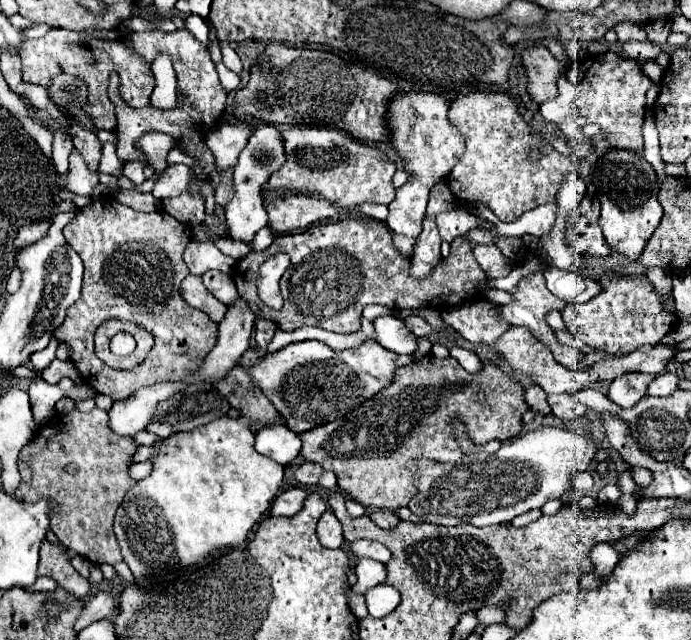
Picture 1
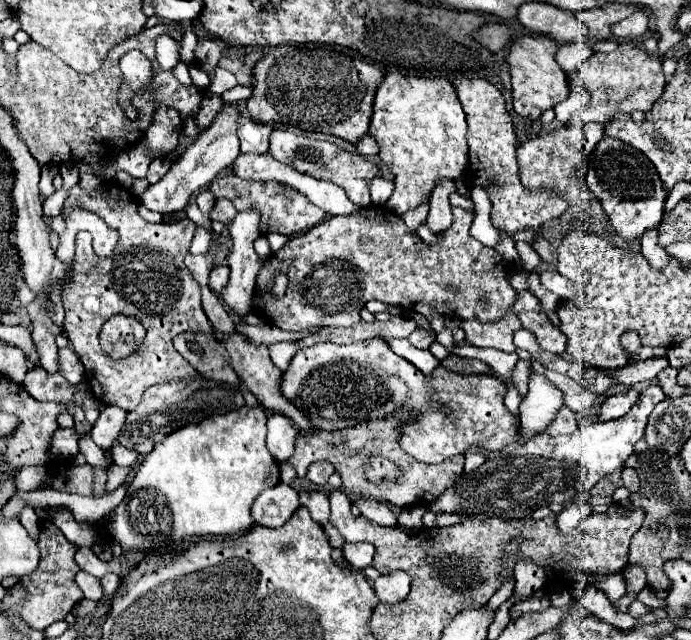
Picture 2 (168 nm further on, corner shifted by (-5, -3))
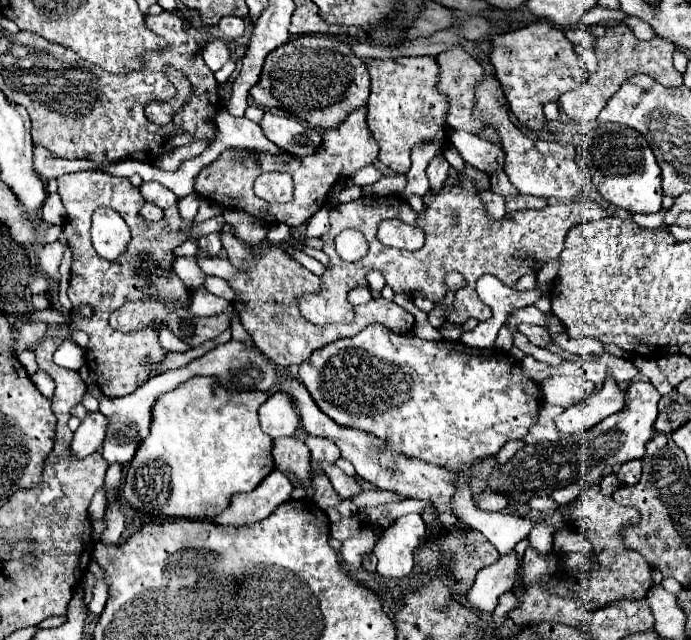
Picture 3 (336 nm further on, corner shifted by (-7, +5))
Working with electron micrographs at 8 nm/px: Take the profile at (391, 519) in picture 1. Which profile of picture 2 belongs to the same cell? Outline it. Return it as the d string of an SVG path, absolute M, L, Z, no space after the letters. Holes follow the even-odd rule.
M356 498L354 504L360 508L360 514L366 520L376 522L380 526L396 526L396 516L384 502L378 502L372 498Z

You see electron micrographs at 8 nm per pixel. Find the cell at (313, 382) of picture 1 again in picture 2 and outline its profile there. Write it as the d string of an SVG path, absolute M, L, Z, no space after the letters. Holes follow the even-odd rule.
M382 338L346 346L322 342L310 350L298 350L288 372L284 372L282 392L290 402L300 406L318 430L354 426L356 414L364 406L370 410L370 422L400 414L404 406L418 412L414 420L400 426L400 446L424 464L440 464L470 448L496 452L518 440L520 422L504 406L506 384L500 378L488 374L458 374L444 366L424 376L420 370L416 372L414 364L394 354Z

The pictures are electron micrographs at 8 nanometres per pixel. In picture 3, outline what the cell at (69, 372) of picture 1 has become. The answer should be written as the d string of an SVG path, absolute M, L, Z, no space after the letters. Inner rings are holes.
M24 350L22 354L20 354L20 364L28 370L28 374L32 376L32 374L36 374L38 372L38 364L36 364L36 356L34 356L34 352L32 350Z

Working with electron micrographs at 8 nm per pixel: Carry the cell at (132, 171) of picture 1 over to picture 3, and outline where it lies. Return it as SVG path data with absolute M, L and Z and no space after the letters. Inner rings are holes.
M36 146L34 150L34 168L36 172L50 180L50 178L60 178L68 172L82 172L82 170L98 170L100 164L92 160L66 160L66 158L56 158L54 154L46 152L42 146Z

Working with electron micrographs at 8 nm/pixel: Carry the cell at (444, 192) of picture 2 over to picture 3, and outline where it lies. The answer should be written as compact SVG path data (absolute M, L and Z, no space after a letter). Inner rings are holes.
M438 154L438 156L434 156L430 160L426 174L430 178L430 192L432 194L436 194L436 192L440 192L444 188L444 182L448 178L448 168L450 168L450 164L446 162L446 158L442 154Z

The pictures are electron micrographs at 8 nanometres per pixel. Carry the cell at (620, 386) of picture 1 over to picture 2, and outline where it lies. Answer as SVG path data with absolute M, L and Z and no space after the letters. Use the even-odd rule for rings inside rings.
M632 388L612 394L600 402L600 406L594 412L594 418L596 418L596 422L608 422L608 420L622 418L624 414L628 414L630 406L634 406L636 400L638 400L638 392Z

